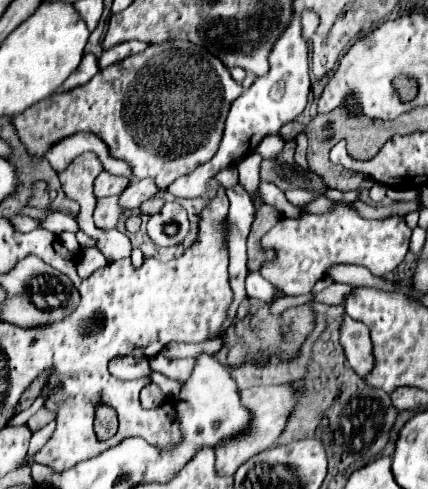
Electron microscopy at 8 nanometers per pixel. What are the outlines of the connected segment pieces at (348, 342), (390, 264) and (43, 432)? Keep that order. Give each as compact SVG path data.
M350 316L344 318L342 332L340 332L340 344L344 346L346 358L354 372L360 378L366 378L368 372L374 368L374 356L372 356L372 340L368 334L368 328Z
M334 202L332 208L322 214L302 210L298 218L280 218L278 224L261 238L262 250L274 249L276 256L263 263L260 273L288 296L308 294L336 264L356 264L368 268L374 276L384 276L404 260L410 234L412 230L406 226L404 216L364 220L348 202Z
M52 421L48 425L46 425L44 428L34 432L32 434L29 449L28 449L28 456L34 456L42 446L46 444L46 442L50 439L52 433L54 432L56 428L56 422Z

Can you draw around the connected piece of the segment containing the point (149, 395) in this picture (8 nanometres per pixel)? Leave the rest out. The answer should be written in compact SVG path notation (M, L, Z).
M152 382L148 388L142 390L140 400L142 400L144 408L154 408L154 406L160 406L162 402L166 402L166 394Z

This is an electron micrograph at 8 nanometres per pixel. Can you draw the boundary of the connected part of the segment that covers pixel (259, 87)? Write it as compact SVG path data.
M296 12L292 14L292 20L288 22L288 26L276 38L272 52L268 56L268 62L270 62L268 74L256 78L254 84L232 102L218 152L206 164L198 166L194 172L176 178L168 188L172 196L198 198L208 190L218 190L218 182L214 180L214 176L220 170L228 168L234 158L252 154L256 146L262 142L262 138L266 138L272 132L278 132L282 124L292 122L298 114L302 114L308 102L310 76L308 76L308 44L302 38L302 22Z

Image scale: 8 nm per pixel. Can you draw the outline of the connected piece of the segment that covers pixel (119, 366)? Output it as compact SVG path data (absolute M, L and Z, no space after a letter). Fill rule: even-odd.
M122 356L122 358L114 358L108 364L110 374L120 378L120 380L134 380L140 376L150 376L152 368L150 368L150 360L146 356Z

